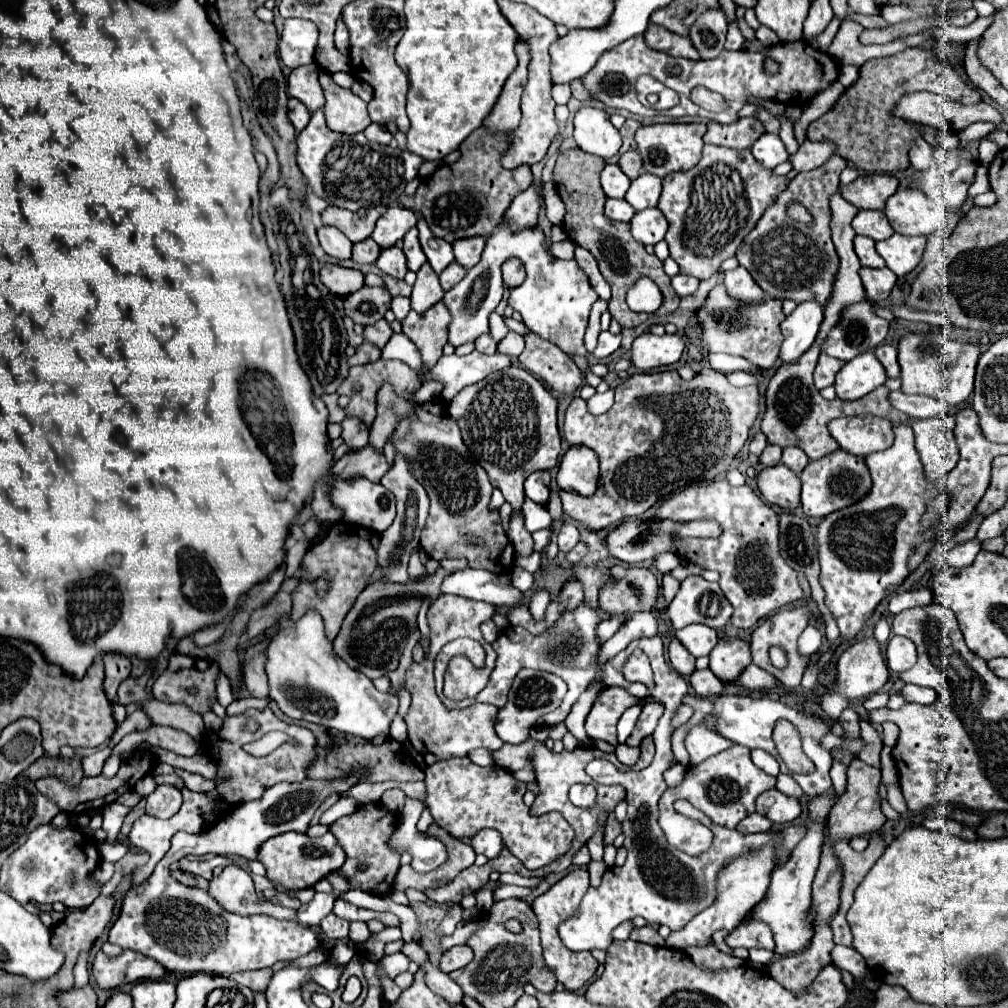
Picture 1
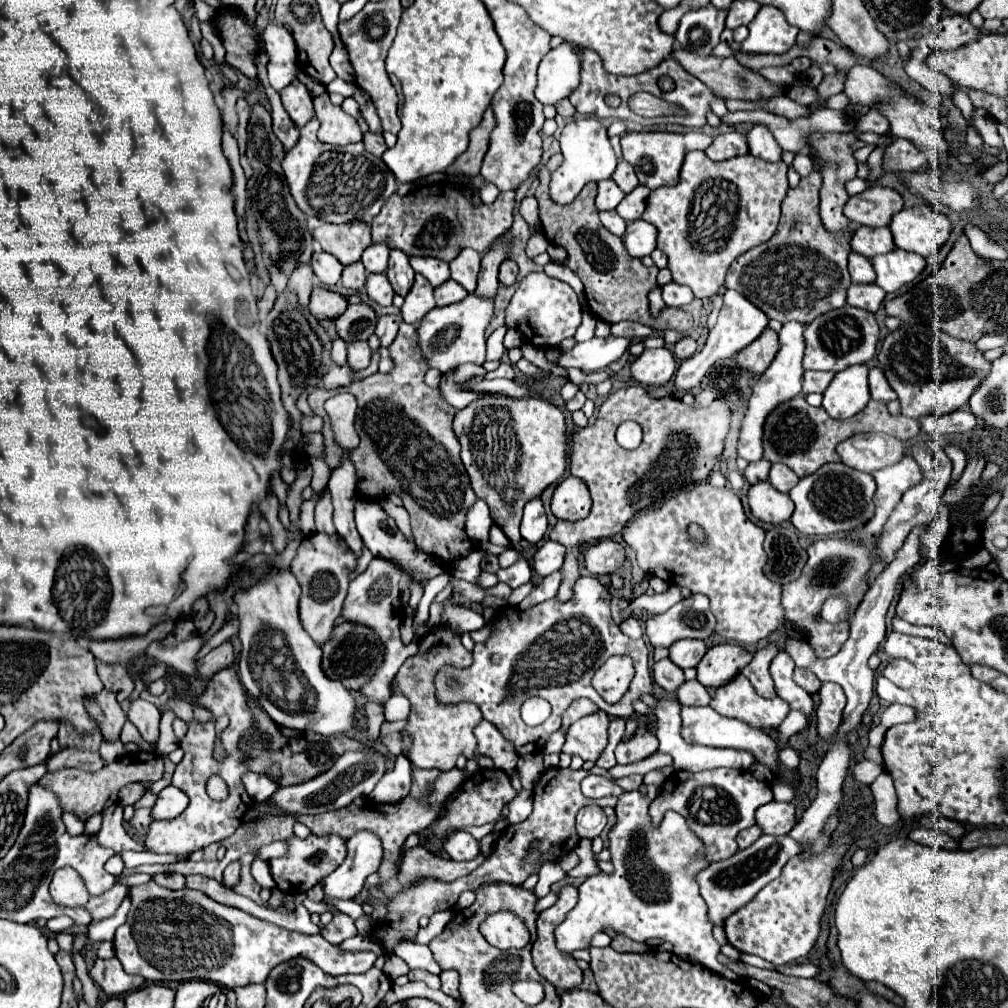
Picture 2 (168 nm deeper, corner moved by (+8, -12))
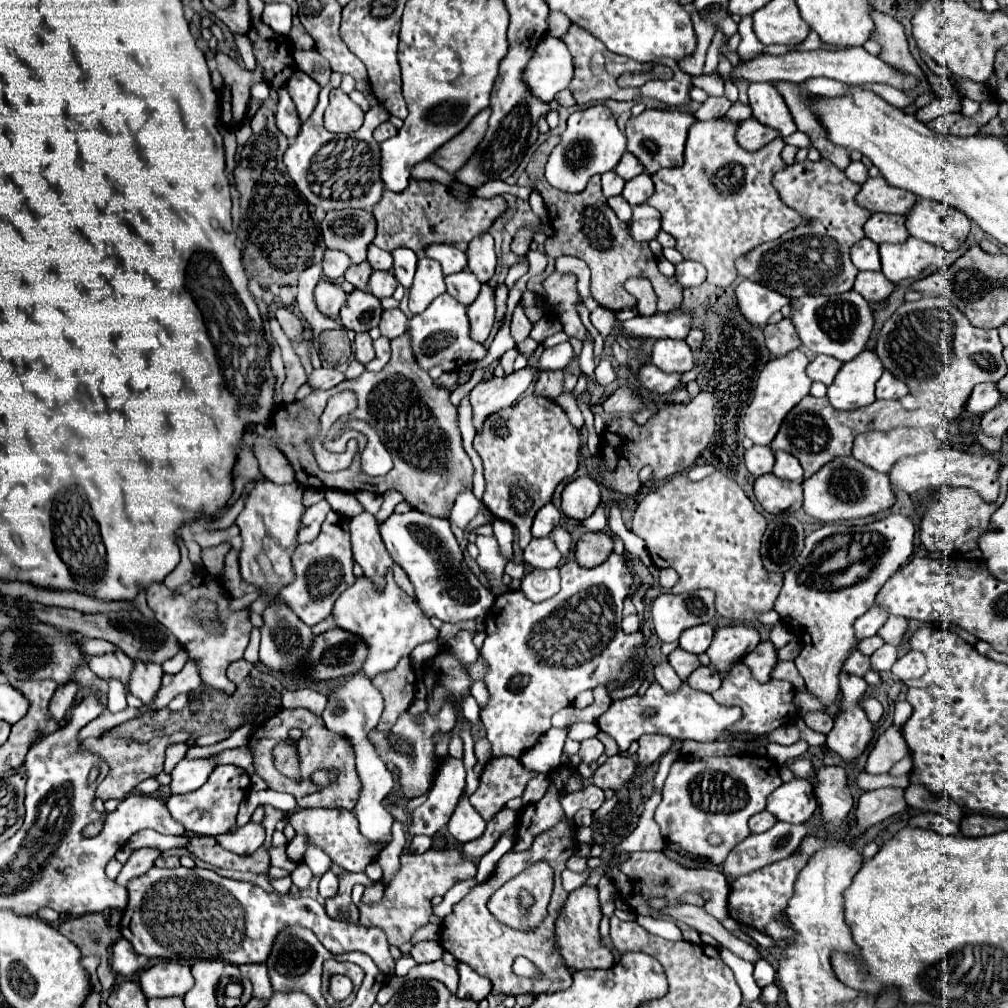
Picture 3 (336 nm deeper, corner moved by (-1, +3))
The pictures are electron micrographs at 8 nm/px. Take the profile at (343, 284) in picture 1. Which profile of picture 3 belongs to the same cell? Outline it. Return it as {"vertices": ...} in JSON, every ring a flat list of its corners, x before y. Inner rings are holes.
{"vertices":[[321,279,315,287,315,303,325,317,337,317,341,307,345,305,345,299,347,293,337,283]]}

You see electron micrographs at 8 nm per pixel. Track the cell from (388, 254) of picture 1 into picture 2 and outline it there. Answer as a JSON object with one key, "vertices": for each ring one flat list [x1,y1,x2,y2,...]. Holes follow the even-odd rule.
{"vertices":[[368,274,366,292,380,306,390,306,392,304,394,290,390,288,390,282,388,282,388,276,386,274]]}

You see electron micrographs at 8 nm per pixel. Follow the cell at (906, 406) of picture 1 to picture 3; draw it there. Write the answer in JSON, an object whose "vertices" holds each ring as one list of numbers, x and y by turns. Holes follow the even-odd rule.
{"vertices":[[979,383,967,403,967,413,969,415,983,415,991,411,1001,399,999,389,995,389,995,383]]}

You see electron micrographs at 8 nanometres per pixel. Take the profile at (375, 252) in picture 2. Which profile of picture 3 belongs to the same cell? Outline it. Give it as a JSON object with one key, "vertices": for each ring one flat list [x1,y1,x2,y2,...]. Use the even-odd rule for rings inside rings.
{"vertices":[[375,245,369,247,367,261,369,261,369,265,371,265,373,271,389,271,389,269,393,267,393,257,391,257,391,253,387,253,387,251,383,251,383,249,375,247]]}

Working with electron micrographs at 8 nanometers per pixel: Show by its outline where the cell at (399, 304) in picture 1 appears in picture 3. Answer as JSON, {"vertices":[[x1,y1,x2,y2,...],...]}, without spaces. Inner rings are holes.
{"vertices":[[399,307,383,311,379,331,387,339,395,339,395,337,399,337,399,335,403,335,407,331,407,317,403,315,403,311]]}

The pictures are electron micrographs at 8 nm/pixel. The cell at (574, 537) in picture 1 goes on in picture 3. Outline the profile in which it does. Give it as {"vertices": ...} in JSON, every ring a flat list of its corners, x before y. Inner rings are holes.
{"vertices":[[551,537,531,539,527,549,523,551,523,559,533,569,553,569,561,561,561,553,551,541]]}

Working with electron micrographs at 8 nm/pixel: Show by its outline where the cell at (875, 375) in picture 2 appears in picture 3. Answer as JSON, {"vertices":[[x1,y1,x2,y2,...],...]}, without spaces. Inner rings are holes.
{"vertices":[[883,373,881,379,877,381,877,397,879,399,899,399,907,395,909,389,905,383,895,379,891,373]]}

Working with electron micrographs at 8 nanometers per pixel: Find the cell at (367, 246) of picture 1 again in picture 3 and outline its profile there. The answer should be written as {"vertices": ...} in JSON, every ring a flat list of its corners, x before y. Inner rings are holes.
{"vertices":[[363,261,361,265,351,265,345,273,345,279,355,287,355,289,367,289,369,277,371,277,371,265,367,261]]}

